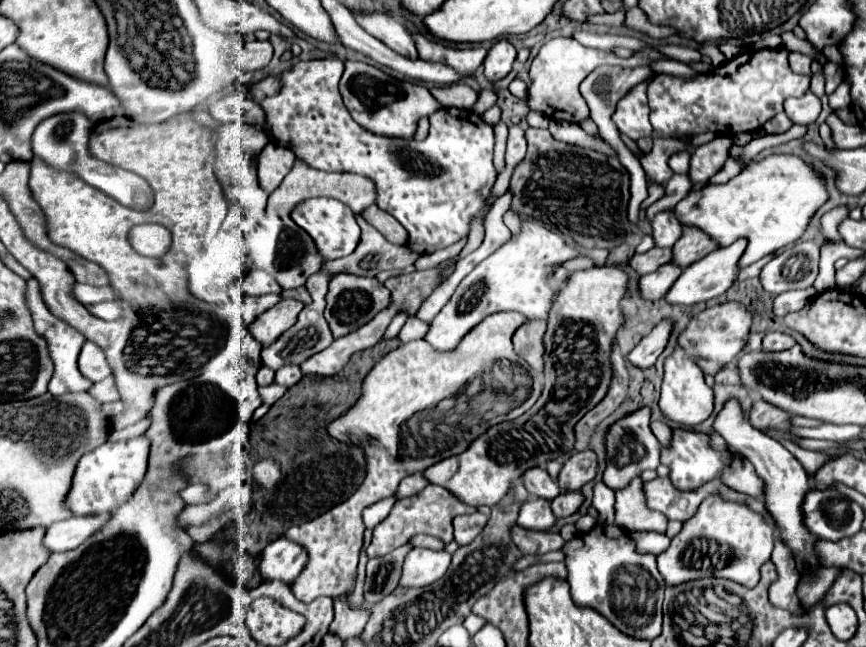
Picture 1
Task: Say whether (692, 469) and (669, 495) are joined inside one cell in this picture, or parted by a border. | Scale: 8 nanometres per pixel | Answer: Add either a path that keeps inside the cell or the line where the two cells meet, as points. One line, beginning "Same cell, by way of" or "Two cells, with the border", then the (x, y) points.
Two cells, with the border (667, 476), (670, 478), (672, 485), (680, 488), (682, 491), (693, 491), (714, 479), (721, 480)

